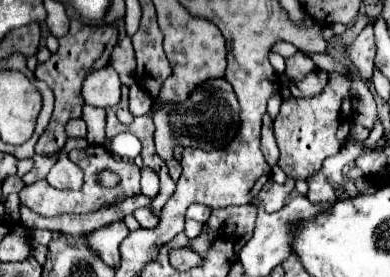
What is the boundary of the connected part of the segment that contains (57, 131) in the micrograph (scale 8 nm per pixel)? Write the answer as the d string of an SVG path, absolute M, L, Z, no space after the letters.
M71 20L71 30L59 38L59 50L51 54L51 58L43 64L37 64L35 68L35 76L39 80L43 80L55 94L55 110L51 116L51 122L47 126L47 130L43 132L43 136L39 138L39 142L35 144L35 152L37 154L53 154L59 152L65 146L65 124L69 118L77 118L81 116L81 106L83 106L83 98L81 98L81 82L85 78L85 74L89 70L97 70L109 64L111 52L115 48L119 40L119 30L115 24L83 24L81 20Z

